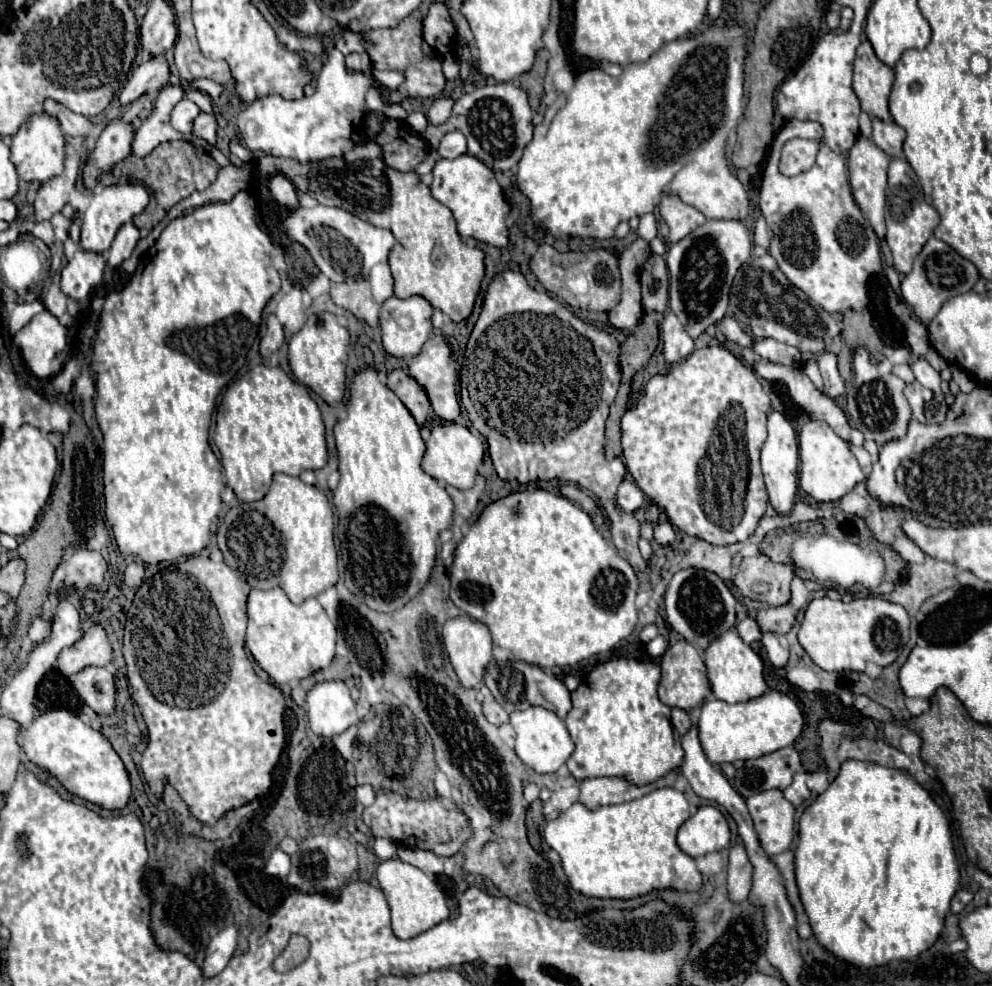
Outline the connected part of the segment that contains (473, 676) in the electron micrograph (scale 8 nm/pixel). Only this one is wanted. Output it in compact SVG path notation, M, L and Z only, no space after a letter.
M460 614L444 624L444 648L450 664L464 688L474 688L484 680L486 666L492 658L492 640L484 624Z

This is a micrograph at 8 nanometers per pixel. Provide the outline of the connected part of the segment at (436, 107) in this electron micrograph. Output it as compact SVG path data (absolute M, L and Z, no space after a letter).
M438 98L430 104L428 108L428 122L432 124L442 124L448 116L450 116L450 110L452 110L452 98Z

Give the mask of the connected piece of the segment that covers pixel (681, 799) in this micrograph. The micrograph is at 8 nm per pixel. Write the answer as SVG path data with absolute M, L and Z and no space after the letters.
M664 786L638 800L598 810L588 810L576 802L556 820L548 822L544 840L560 854L572 888L584 896L630 900L654 890L698 892L702 888L702 874L696 868L696 860L676 844L676 832L688 816L686 796Z

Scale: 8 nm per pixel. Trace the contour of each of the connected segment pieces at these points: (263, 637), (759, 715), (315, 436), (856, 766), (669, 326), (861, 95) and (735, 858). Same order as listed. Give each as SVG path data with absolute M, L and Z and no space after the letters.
M282 588L272 590L252 590L247 599L248 620L246 629L246 646L252 652L258 666L276 682L276 684L290 684L308 678L310 674L324 670L334 660L334 646L336 646L336 626L326 616L324 608L318 604L316 598L302 602L300 606L292 604Z
M776 690L760 698L738 702L738 704L708 700L706 704L702 704L700 718L698 718L700 744L706 758L712 764L750 760L776 752L778 748L786 748L794 744L794 740L800 736L802 726L804 726L804 718L796 702Z
M264 364L252 368L246 376L232 382L218 406L216 416L216 434L214 444L220 451L220 462L228 486L234 490L240 502L262 500L270 488L272 476L278 472L300 476L304 470L320 470L326 466L326 440L324 440L324 422L316 402L310 398L308 390L288 378L282 368L268 368Z
M860 760L842 762L842 768L840 768L840 774L836 776L836 780L802 814L798 836L800 836L800 842L796 848L796 884L800 890L800 900L804 904L808 920L810 920L814 938L818 940L820 946L824 946L838 960L844 960L844 962L860 966L860 968L874 968L874 966L890 964L892 960L910 960L910 958L922 954L924 950L928 950L938 940L938 936L944 928L944 916L950 908L950 900L956 894L958 884L960 884L960 872L958 872L958 862L954 856L954 846L952 846L950 826L948 826L946 816L942 814L938 804L932 800L932 796L906 772L860 762Z
M668 312L662 322L662 344L664 344L664 360L668 366L684 360L696 348L672 312Z
M862 40L854 60L854 92L860 100L862 110L866 110L870 116L882 116L882 120L892 120L888 110L892 84L892 68L876 58L868 40Z
M734 846L730 850L730 866L728 866L728 898L732 902L746 900L750 884L752 884L752 864L748 862L744 846Z

